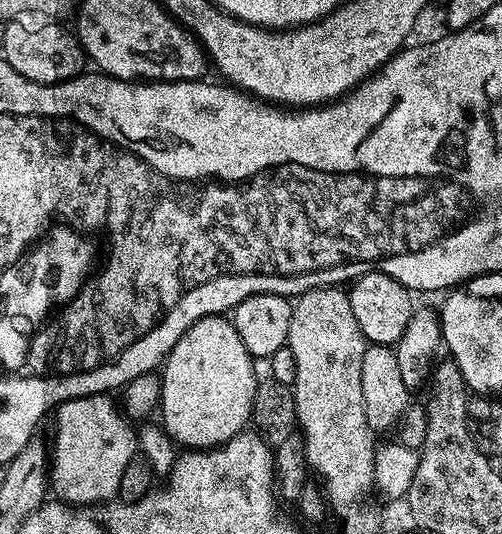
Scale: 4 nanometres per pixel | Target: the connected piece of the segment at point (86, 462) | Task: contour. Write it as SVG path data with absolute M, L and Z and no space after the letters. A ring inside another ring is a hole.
M84 395L80 399L71 399L61 403L56 414L60 425L56 431L56 447L54 443L53 465L50 469L50 487L57 491L61 500L73 505L88 505L93 501L112 501L118 495L118 481L122 481L122 473L132 459L137 458L137 432L127 423L129 420L122 414L121 408L112 404L113 396Z

